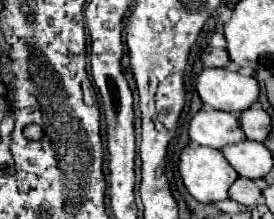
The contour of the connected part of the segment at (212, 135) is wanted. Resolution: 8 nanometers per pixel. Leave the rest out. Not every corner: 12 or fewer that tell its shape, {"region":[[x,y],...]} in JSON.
{"region":[[202,109],[190,121],[190,139],[224,149],[246,141],[238,117]]}

